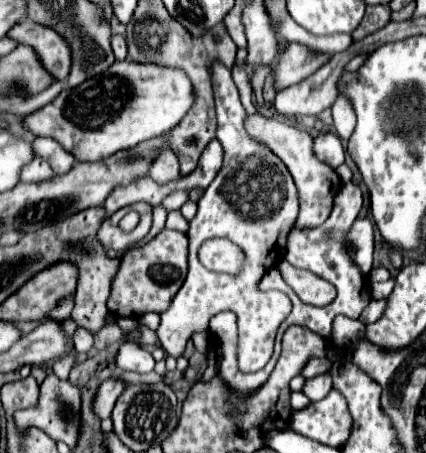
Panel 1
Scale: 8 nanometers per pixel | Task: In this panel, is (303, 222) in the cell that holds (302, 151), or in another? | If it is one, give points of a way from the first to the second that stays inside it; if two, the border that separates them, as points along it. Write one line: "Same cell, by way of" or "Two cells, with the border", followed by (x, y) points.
Same cell, by way of (317, 181), (315, 209)

